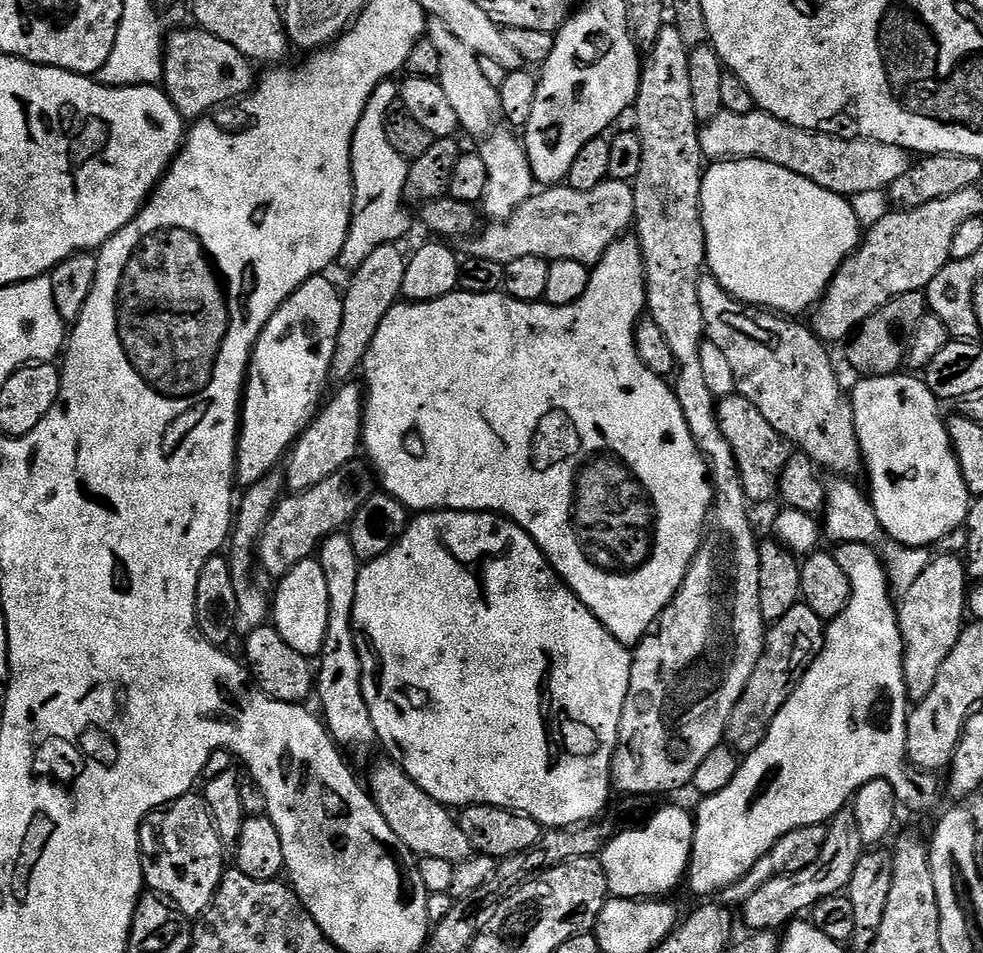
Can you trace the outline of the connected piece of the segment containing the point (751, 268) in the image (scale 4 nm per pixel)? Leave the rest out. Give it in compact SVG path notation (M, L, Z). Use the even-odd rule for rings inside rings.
M721 160L707 165L702 190L700 191L700 217L706 238L706 268L711 276L721 284L735 300L749 306L771 310L777 314L796 314L792 312L807 313L820 301L821 296L828 288L828 283L842 266L847 256L855 252L862 239L862 225L852 209L851 199L834 194L818 182L810 182L810 178L802 178L802 174L794 174L794 170L786 170L782 166L774 166L774 162L765 160Z

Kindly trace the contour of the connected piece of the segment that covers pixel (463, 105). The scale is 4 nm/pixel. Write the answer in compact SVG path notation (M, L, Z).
M435 18L429 19L426 38L438 50L440 61L438 79L442 90L446 90L446 98L450 101L450 106L458 114L461 129L465 133L468 131L472 136L487 137L494 128L492 119L500 116L500 89L490 86L490 82L482 78L482 70L478 66L480 57L447 28L446 22Z

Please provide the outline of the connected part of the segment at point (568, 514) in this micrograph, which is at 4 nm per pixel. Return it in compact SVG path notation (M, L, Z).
M632 234L621 236L606 250L606 254L600 259L600 263L591 269L591 274L590 286L586 286L586 294L582 294L582 298L578 298L578 302L570 302L570 306L550 306L543 302L527 304L521 300L515 300L515 298L500 290L490 293L468 293L455 290L449 293L448 296L439 297L437 300L422 301L420 303L397 302L393 305L391 310L382 318L381 325L378 326L377 333L374 334L373 341L370 342L369 348L366 350L362 365L362 375L364 374L362 387L366 393L364 397L362 448L365 453L368 451L369 458L367 457L367 459L378 477L379 487L387 492L389 496L393 496L398 502L402 502L405 508L413 513L438 512L441 510L450 512L495 512L497 516L505 516L507 520L513 520L518 527L526 530L526 534L530 534L532 541L551 562L552 569L556 571L556 575L592 611L594 618L598 618L598 622L602 622L602 626L606 626L606 630L610 630L610 634L614 634L614 638L618 638L618 642L635 646L649 632L653 631L656 620L662 614L662 610L666 610L666 606L678 594L678 590L688 573L688 567L691 566L692 560L696 557L696 551L700 549L701 539L706 532L708 514L711 512L713 505L712 482L709 465L704 463L704 457L696 451L696 443L690 434L690 426L686 426L686 414L682 414L682 406L678 402L675 391L670 387L669 381L665 377L654 374L654 370L650 370L644 365L642 358L638 358L634 334L636 333L638 321L646 312L644 255L640 249L639 240Z

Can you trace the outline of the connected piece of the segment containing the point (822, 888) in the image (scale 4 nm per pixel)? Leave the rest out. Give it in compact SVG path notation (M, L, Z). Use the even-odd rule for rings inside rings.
M845 810L833 816L828 824L826 846L822 846L822 854L818 854L818 862L814 862L814 866L806 866L806 870L798 870L798 874L789 876L777 874L743 901L747 931L776 932L793 920L811 913L813 906L822 902L822 898L841 895L847 889L850 878L854 878L858 858L865 851L866 846L862 842L862 834L858 834L858 822L854 822L852 811Z

